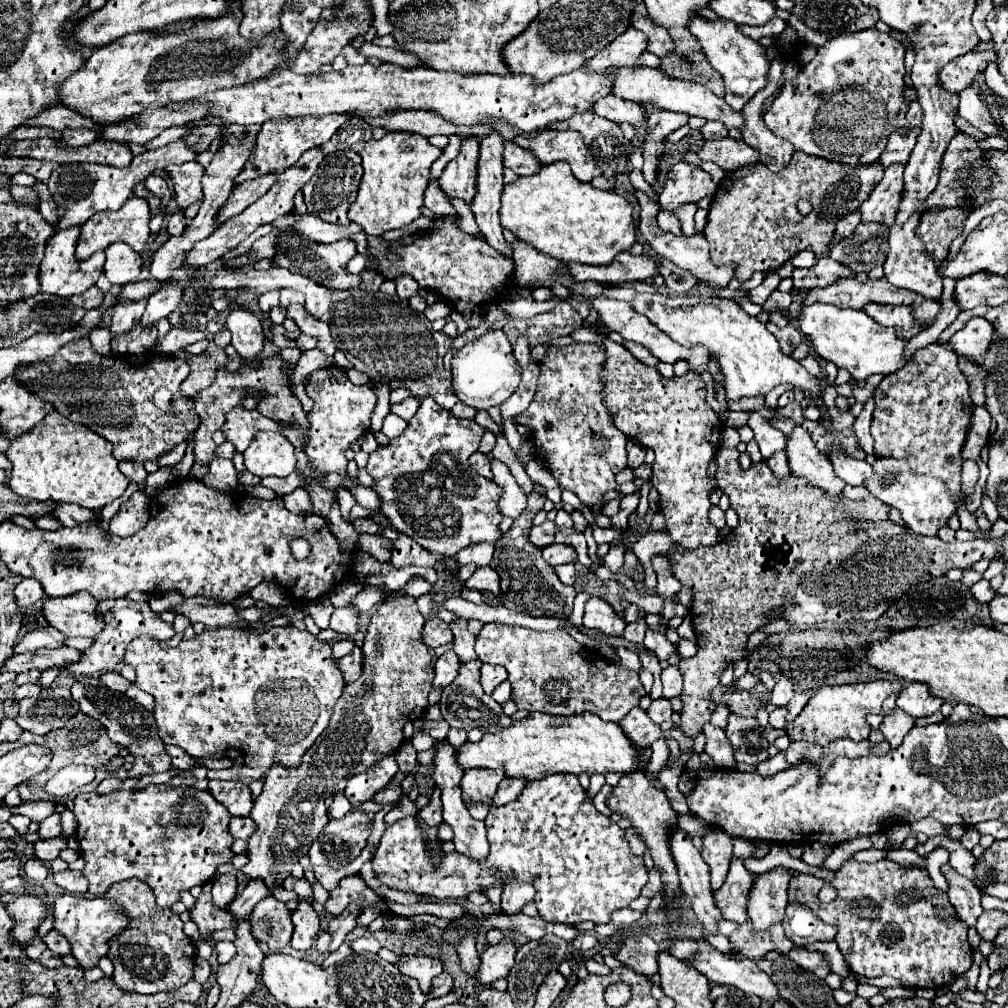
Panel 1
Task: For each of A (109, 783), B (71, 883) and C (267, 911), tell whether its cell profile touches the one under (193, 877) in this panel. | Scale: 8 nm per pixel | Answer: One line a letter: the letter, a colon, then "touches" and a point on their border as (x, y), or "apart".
A: touches (105, 793)
B: touches (87, 880)
C: apart

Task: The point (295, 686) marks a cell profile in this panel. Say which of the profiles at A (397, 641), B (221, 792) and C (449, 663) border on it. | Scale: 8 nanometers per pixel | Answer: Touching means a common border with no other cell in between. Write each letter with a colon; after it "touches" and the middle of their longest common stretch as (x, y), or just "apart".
A: touches (314, 740)
B: touches (230, 779)
C: apart

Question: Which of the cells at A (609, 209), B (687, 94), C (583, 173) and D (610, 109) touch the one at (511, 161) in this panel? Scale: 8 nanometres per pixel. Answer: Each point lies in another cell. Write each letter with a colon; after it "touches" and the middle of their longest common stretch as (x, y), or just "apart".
A: touches (533, 173)
B: apart
C: touches (530, 151)
D: apart

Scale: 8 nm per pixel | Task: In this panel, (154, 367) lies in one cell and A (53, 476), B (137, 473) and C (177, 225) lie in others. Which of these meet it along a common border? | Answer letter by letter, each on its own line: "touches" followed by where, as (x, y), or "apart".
A: touches (91, 430)
B: touches (131, 460)
C: apart

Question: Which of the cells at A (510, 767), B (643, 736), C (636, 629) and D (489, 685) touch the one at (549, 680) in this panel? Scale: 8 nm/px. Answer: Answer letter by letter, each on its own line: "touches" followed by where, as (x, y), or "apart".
A: touches (576, 713)
B: touches (628, 712)
C: apart
D: touches (503, 668)

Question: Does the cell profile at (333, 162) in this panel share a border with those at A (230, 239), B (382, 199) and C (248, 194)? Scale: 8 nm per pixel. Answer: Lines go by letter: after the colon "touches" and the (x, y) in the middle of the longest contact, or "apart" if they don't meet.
A: touches (314, 172)
B: touches (358, 186)
C: apart

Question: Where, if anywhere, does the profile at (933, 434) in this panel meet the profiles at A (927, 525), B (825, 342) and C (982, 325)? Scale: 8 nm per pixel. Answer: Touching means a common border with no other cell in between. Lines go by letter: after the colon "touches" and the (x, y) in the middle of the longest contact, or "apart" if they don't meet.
A: touches (919, 474)
B: touches (895, 371)
C: touches (952, 350)

